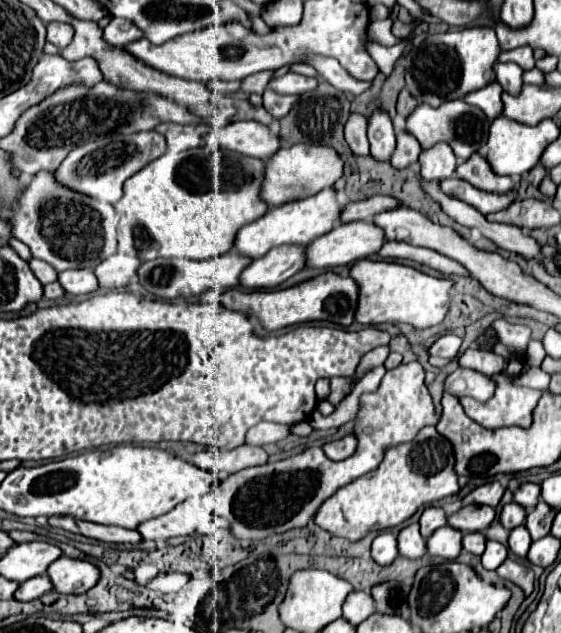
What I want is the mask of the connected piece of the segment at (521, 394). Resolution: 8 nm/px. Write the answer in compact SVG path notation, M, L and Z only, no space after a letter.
M500 373L494 375L498 383L496 393L486 403L476 403L470 397L464 397L462 403L470 419L480 423L486 429L500 429L500 427L528 427L532 423L532 409L536 407L542 391L514 387L512 377Z

